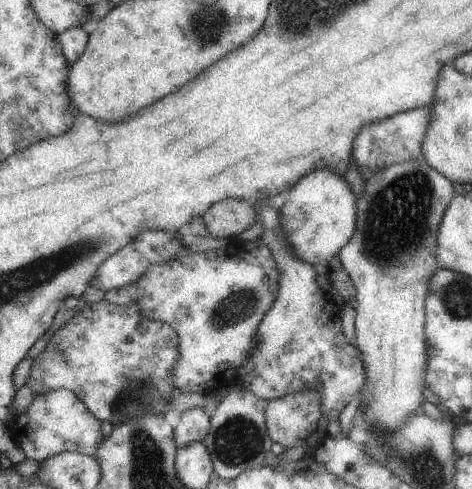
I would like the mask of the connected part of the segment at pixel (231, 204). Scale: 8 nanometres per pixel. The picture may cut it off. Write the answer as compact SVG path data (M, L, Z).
M224 199L212 205L203 214L209 235L215 239L236 240L241 232L250 228L257 220L257 208L250 202L242 199Z

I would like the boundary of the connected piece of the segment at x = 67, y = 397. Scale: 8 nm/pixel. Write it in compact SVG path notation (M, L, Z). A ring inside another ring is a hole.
M56 389L35 395L32 404L15 418L9 435L12 442L24 451L25 458L41 463L45 458L64 451L94 455L103 439L101 426L102 422L71 390Z

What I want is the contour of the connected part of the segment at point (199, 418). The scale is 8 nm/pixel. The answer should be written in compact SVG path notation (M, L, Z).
M202 407L185 410L173 430L173 441L178 449L201 441L208 432L211 418Z

